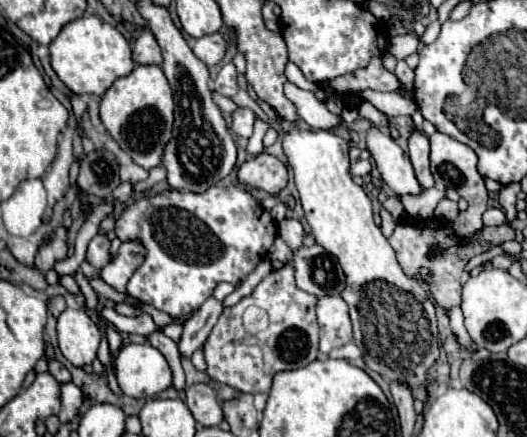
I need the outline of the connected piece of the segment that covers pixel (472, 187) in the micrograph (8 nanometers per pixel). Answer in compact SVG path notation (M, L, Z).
M433 133L429 137L431 141L431 175L435 177L437 183L441 183L447 189L455 189L467 203L469 209L459 215L457 219L451 221L451 229L463 237L463 239L471 239L471 235L475 235L475 231L479 231L479 227L483 227L481 215L487 209L487 189L483 185L483 177L477 171L477 155L473 153L471 147L459 143L457 139L445 135L445 133Z

